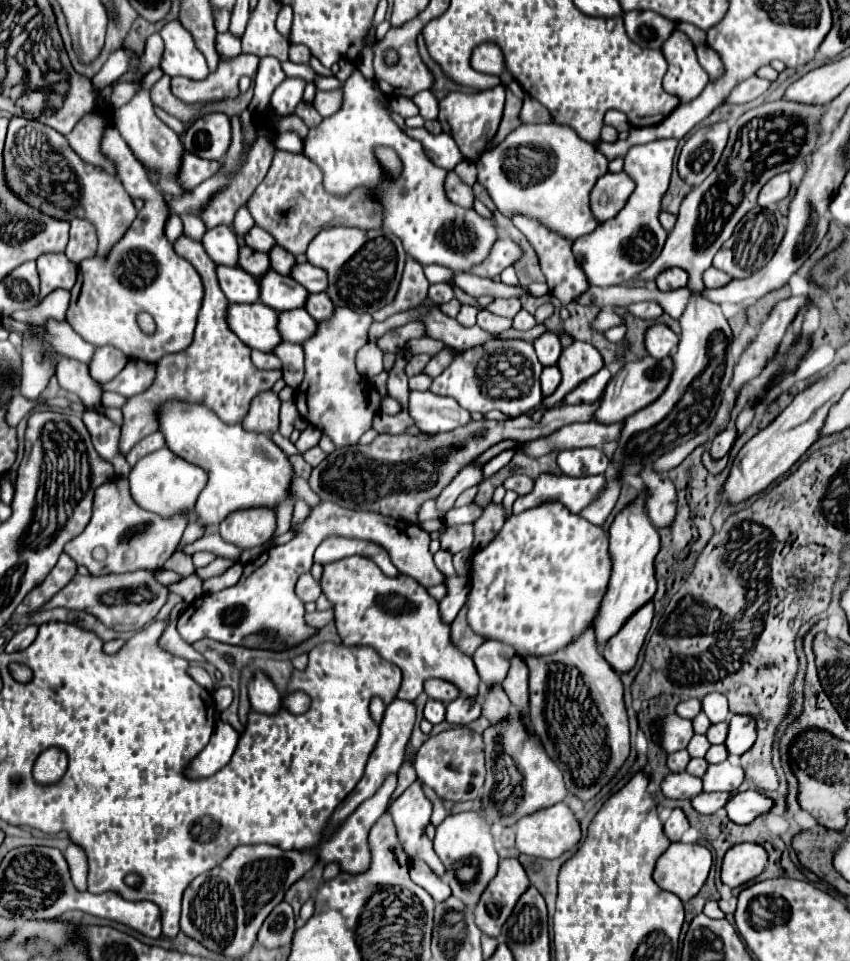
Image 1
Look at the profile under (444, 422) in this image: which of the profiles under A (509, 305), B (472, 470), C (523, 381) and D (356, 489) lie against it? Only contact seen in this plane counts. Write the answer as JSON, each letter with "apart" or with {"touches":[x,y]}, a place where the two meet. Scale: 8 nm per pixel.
{"A":"apart","B":"apart","C":{"touches":[451,398]},"D":{"touches":[446,430]}}

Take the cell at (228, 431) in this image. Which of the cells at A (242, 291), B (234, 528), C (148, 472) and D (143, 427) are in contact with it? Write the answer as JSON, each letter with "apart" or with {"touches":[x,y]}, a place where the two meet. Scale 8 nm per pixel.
{"A":"apart","B":{"touches":[242,508]},"C":{"touches":[197,466]},"D":{"touches":[194,403]}}

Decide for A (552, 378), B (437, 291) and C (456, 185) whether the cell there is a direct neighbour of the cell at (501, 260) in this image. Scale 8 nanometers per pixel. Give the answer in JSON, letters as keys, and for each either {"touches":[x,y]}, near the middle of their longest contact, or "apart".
{"A":"apart","B":"apart","C":"apart"}

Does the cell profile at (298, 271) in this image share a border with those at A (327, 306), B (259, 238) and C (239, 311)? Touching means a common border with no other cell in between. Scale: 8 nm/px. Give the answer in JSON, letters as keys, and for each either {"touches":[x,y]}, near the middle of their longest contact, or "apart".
{"A":{"touches":[317,292]},"B":"apart","C":"apart"}

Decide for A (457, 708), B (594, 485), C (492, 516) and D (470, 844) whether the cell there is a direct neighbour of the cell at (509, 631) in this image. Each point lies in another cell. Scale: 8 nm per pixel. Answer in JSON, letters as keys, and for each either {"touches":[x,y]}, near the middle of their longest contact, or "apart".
{"A":"apart","B":{"touches":[548,502]},"C":{"touches":[494,538]},"D":"apart"}

